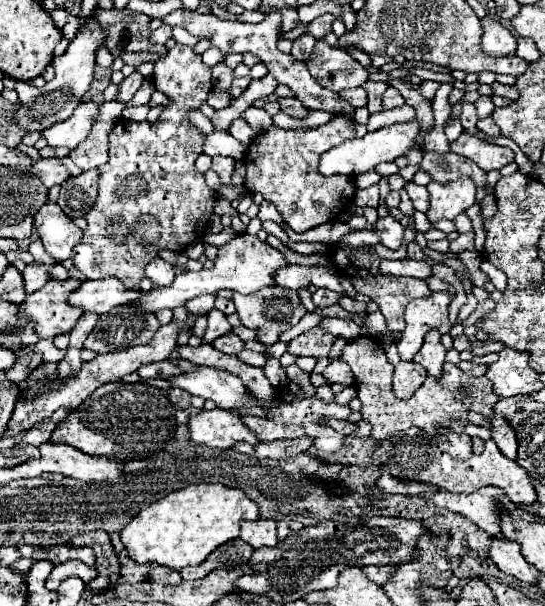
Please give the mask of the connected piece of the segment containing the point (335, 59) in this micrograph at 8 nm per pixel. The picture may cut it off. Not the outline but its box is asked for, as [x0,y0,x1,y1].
[306,40,370,92]

